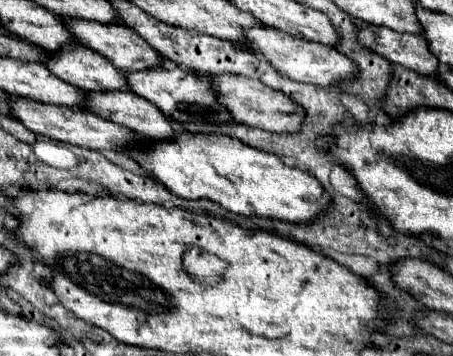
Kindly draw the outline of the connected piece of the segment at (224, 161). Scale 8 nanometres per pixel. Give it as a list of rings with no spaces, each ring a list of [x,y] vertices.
[[[187,132],[187,134],[181,134],[177,142],[153,142],[153,150],[147,150],[145,154],[137,154],[137,150],[129,150],[129,156],[135,158],[149,174],[153,174],[157,182],[161,182],[173,194],[185,200],[205,198],[239,216],[261,216],[261,218],[275,218],[283,222],[303,224],[323,214],[331,204],[331,196],[325,192],[321,182],[307,170],[301,170],[297,166],[287,166],[277,154],[255,150],[229,136],[217,136],[217,134],[205,136],[205,134]]]

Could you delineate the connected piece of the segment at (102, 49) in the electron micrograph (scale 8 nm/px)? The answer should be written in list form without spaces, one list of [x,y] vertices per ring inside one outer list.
[[[67,18],[65,20],[69,30],[73,30],[75,38],[83,44],[89,46],[91,50],[97,50],[99,54],[105,54],[105,58],[109,58],[113,62],[113,66],[117,66],[119,70],[125,72],[135,72],[135,70],[153,70],[159,68],[161,62],[165,60],[151,44],[147,44],[135,30],[125,28],[123,24],[101,24],[101,22],[93,22],[93,20],[73,20]]]

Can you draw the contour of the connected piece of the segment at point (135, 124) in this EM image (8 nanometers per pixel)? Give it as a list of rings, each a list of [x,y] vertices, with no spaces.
[[[117,92],[117,94],[93,94],[93,110],[97,116],[117,122],[135,130],[137,134],[147,134],[151,140],[175,140],[177,130],[173,128],[171,120],[149,100],[131,94],[131,92]]]

